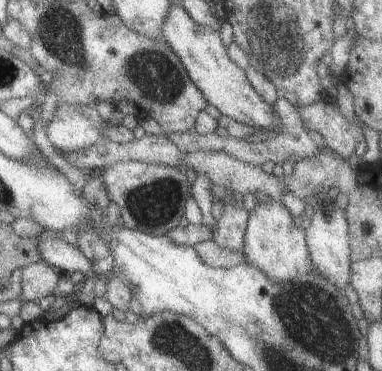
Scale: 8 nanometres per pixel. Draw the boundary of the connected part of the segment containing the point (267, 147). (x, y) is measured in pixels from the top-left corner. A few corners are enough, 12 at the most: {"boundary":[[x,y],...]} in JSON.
{"boundary":[[277,98],[279,128],[247,142],[193,130],[167,138],[183,156],[225,152],[261,166],[311,160],[321,148],[303,128],[297,106]]}

